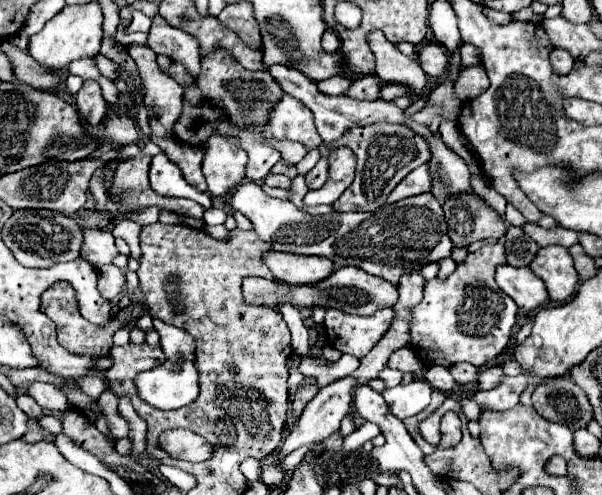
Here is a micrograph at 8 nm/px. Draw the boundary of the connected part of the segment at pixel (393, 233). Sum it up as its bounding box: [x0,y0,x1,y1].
[230,182,452,284]

